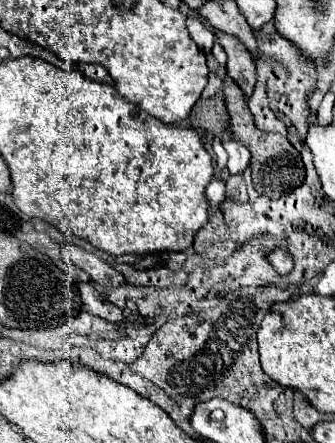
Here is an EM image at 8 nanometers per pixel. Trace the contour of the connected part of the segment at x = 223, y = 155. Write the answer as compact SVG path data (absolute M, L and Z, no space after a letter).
M214 138L213 140L213 151L217 156L217 166L220 170L223 170L224 168L227 168L227 159L228 155L222 145L221 142L219 142L219 138Z

